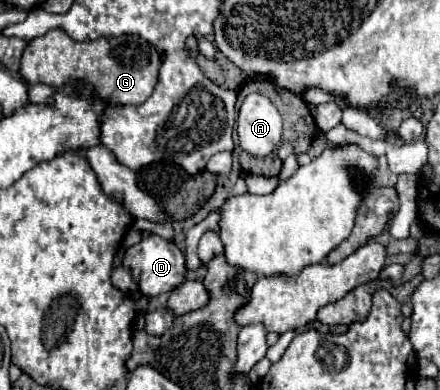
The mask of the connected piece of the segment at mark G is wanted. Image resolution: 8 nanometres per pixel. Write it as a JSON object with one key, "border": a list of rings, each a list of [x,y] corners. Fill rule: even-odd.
{"border":[[[51,29],[43,37],[29,41],[23,59],[21,75],[29,85],[45,83],[63,87],[67,83],[93,83],[101,97],[117,105],[143,103],[155,89],[159,79],[161,55],[155,45],[137,35],[101,37],[95,41],[73,41],[63,29]]]}

